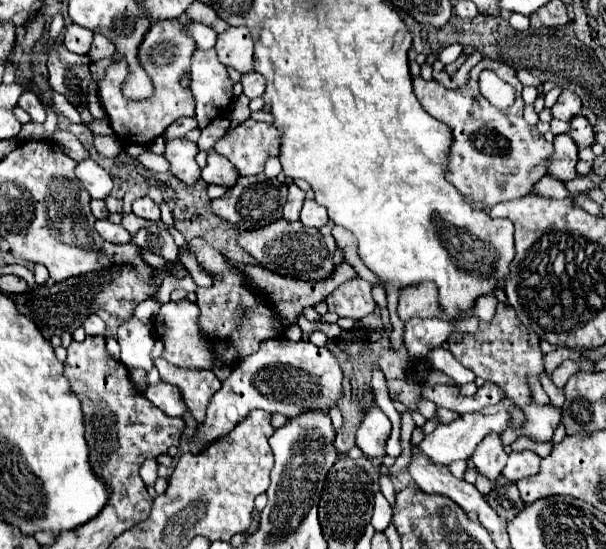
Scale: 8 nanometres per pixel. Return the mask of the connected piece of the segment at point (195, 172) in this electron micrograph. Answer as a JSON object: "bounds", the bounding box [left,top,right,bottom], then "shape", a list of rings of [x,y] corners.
{"bounds":[164,138,200,186],"shape":[[[188,138],[166,140],[164,158],[170,162],[170,174],[186,186],[192,186],[200,180],[200,166],[196,164],[196,154],[196,142],[190,142]]]}

